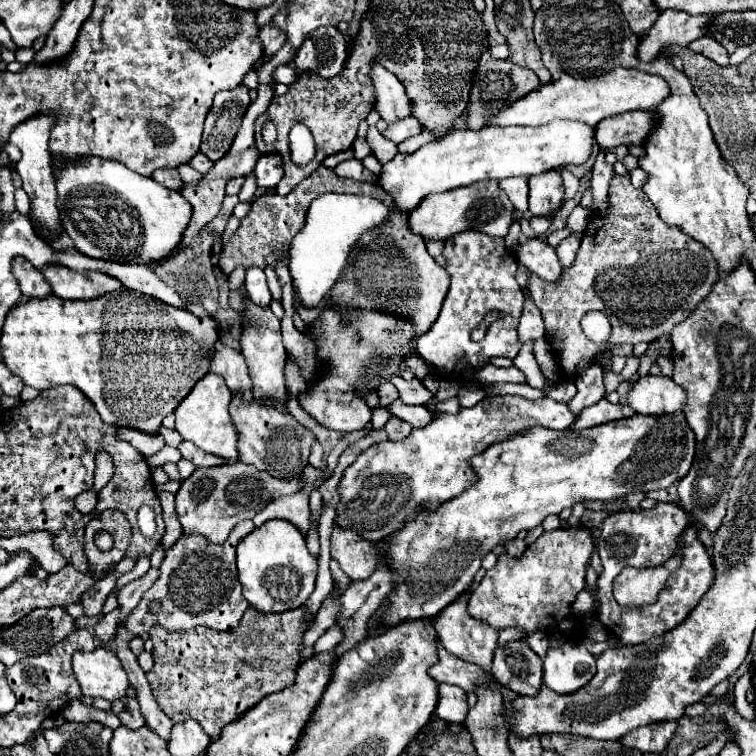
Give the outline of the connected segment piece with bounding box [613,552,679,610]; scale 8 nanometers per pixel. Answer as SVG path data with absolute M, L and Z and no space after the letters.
M679 552L653 568L625 568L613 582L613 596L617 604L627 610L655 604L675 568L679 568Z

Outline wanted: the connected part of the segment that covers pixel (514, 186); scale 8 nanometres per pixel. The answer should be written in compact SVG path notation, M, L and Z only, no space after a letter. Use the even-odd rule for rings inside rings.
M507 178L507 180L499 180L499 186L505 190L505 194L509 196L511 204L515 210L525 212L527 210L527 178Z

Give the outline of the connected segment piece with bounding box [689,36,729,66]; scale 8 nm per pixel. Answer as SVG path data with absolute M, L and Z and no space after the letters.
M703 36L703 38L695 40L695 42L691 42L689 48L695 50L695 52L701 52L701 54L705 54L705 56L709 56L709 58L711 58L713 62L717 62L719 66L729 66L727 50L725 50L715 38L711 38L711 36Z

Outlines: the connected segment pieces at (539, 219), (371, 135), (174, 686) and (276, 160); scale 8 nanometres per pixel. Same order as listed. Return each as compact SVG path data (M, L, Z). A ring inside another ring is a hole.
M533 216L529 223L535 232L535 237L539 238L547 233L550 219L545 216Z
M375 126L369 128L369 132L367 132L367 142L369 142L371 150L373 150L373 156L375 156L381 164L389 162L389 160L395 156L395 152L397 152L397 146L395 146L391 140L387 140L383 134L379 134L379 130L377 130Z
M301 606L283 614L247 608L233 632L211 628L171 632L155 626L151 630L155 664L147 672L147 680L157 704L173 722L183 722L183 716L191 716L211 738L219 736L225 724L237 720L261 698L295 682L301 650L305 648L303 634L313 622L315 614L309 614L309 610Z
M267 154L257 160L257 166L253 170L257 178L259 188L275 188L277 182L283 176L283 166L281 166L281 156L279 154Z

